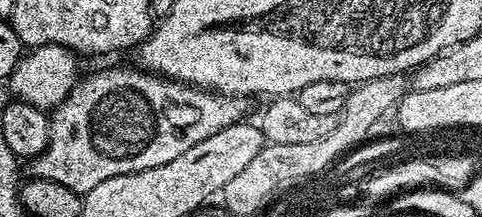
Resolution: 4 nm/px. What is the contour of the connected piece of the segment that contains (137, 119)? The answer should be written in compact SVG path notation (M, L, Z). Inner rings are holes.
M111 66L76 81L66 100L50 111L49 144L36 158L30 159L31 178L65 184L65 188L82 196L104 180L113 180L113 176L145 172L145 168L169 164L169 160L177 160L181 152L189 152L193 144L201 144L201 140L213 136L213 132L221 132L221 128L229 128L229 124L248 117L246 97L216 94L214 90L204 90L187 82L174 82L172 78L132 66Z

